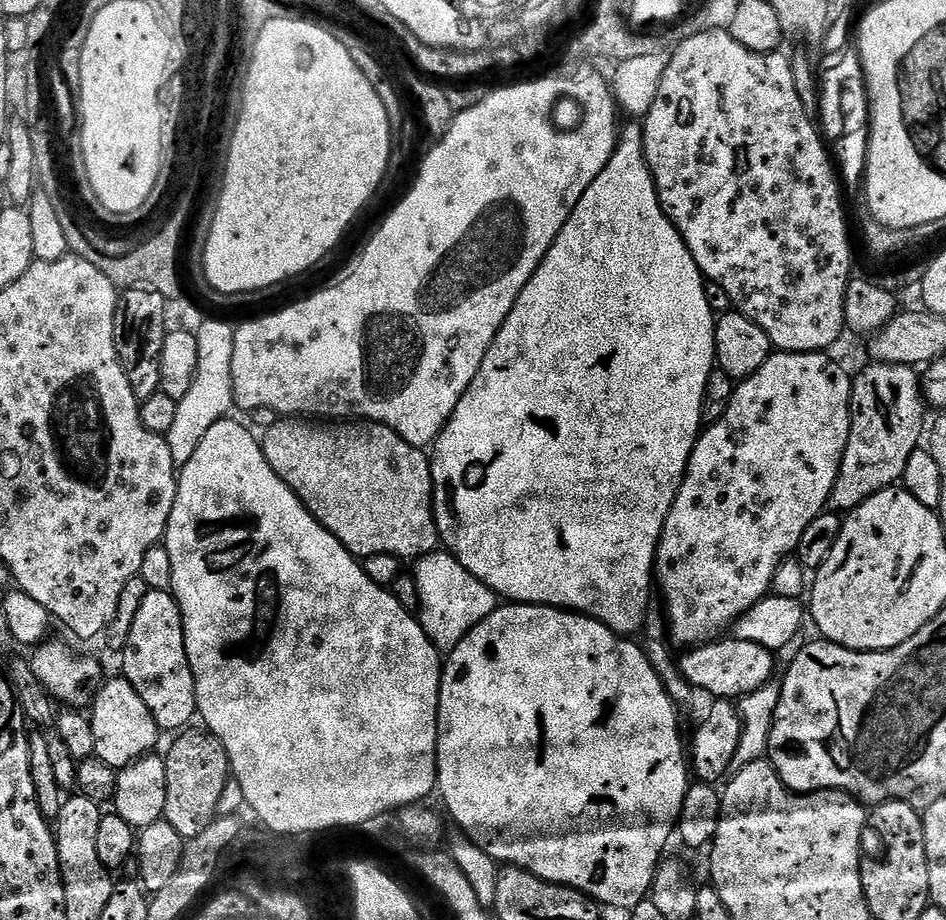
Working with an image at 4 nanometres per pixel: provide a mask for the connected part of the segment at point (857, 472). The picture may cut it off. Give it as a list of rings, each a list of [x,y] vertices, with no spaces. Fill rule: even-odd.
[[[872,362],[869,363],[869,365],[869,368],[862,369],[858,374],[855,373],[852,382],[852,425],[850,426],[850,438],[846,442],[844,457],[840,459],[838,478],[832,487],[832,499],[830,501],[831,507],[840,514],[851,512],[852,509],[858,507],[859,504],[866,502],[874,494],[881,492],[883,488],[893,487],[893,485],[903,477],[904,471],[906,470],[906,462],[910,462],[910,454],[914,454],[914,450],[921,447],[922,437],[926,432],[926,420],[924,424],[924,408],[926,409],[926,401],[922,395],[921,373],[910,364],[882,364],[879,362]]]

